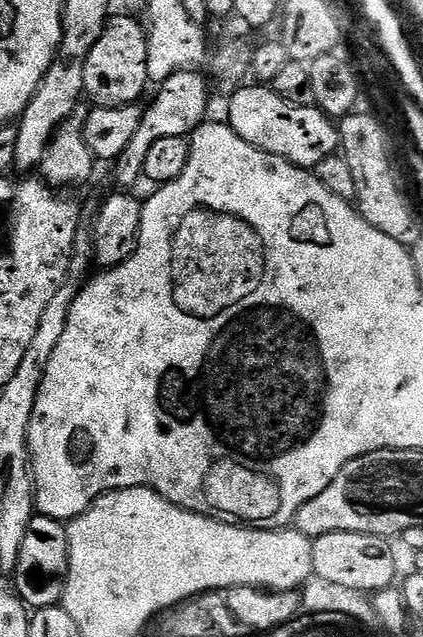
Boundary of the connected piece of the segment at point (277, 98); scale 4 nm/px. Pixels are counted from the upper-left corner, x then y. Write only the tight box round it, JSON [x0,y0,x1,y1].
[228,86,339,169]

